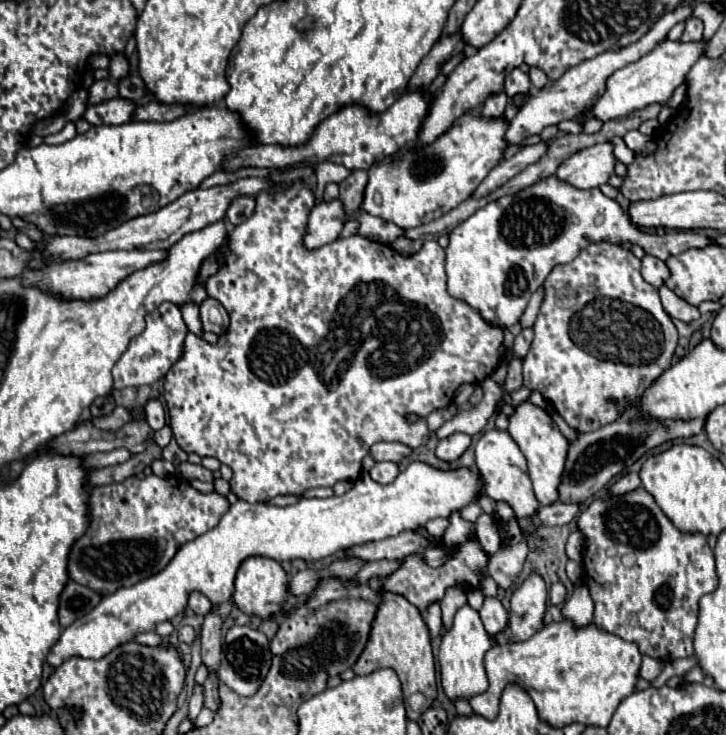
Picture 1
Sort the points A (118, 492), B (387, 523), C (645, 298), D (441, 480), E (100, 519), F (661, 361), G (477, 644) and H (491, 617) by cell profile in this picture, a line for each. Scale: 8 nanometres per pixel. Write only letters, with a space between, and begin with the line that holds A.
A E
B D
C F
G
H

